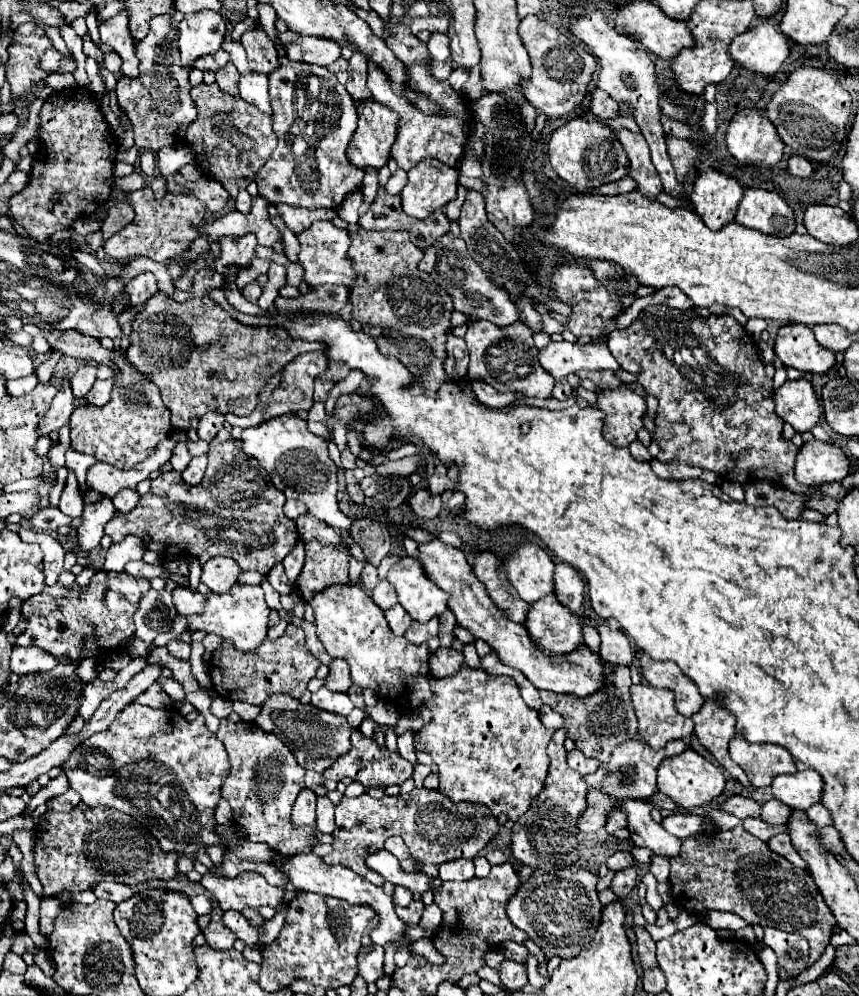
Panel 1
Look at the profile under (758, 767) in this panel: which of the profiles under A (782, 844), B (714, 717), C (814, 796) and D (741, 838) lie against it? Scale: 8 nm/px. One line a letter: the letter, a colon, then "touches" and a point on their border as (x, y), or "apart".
A: apart
B: touches (737, 763)
C: touches (783, 773)
D: apart

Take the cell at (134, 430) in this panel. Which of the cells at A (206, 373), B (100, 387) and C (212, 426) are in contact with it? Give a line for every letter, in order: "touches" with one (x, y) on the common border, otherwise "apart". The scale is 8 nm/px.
A: touches (163, 403)
B: touches (99, 407)
C: apart

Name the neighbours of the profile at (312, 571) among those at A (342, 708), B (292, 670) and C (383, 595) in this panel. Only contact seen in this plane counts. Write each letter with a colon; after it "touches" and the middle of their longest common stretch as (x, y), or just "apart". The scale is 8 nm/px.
A: apart
B: apart
C: apart

